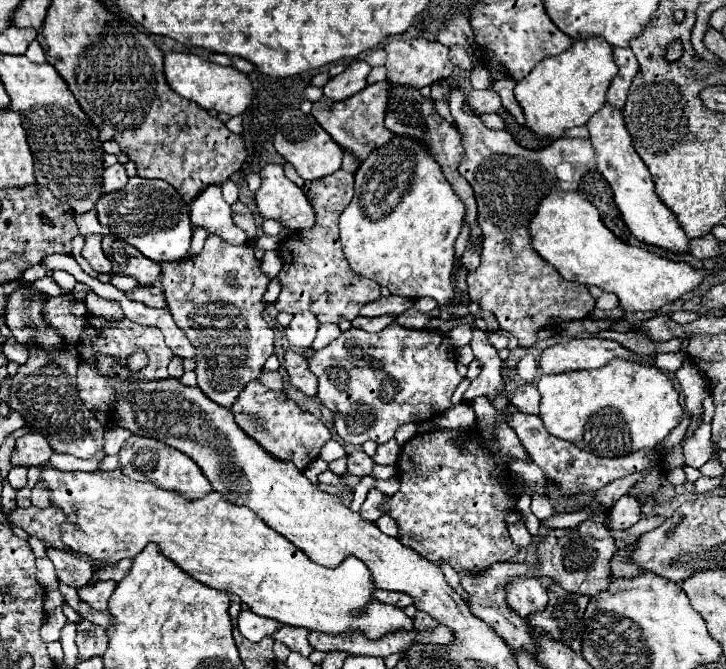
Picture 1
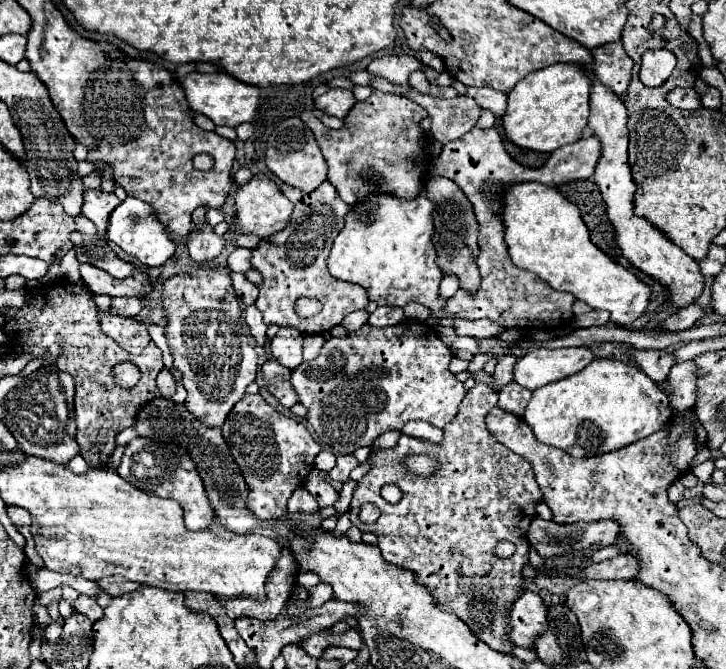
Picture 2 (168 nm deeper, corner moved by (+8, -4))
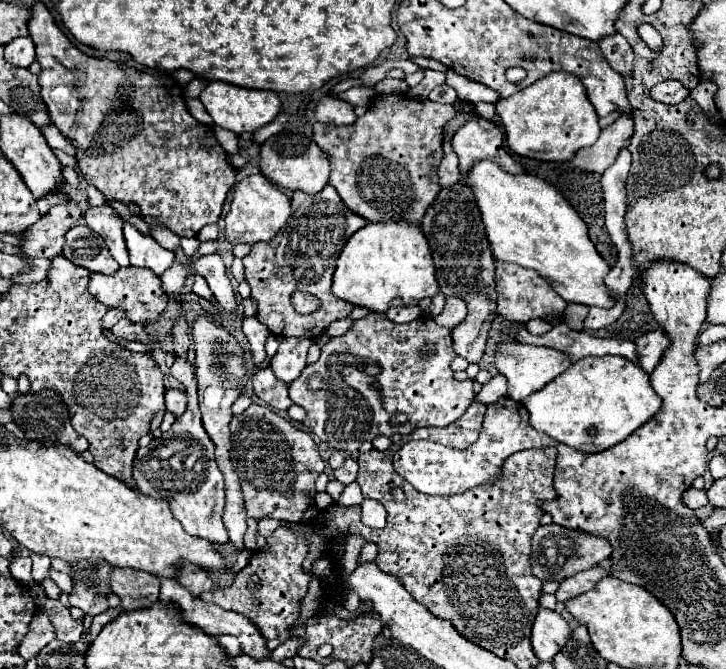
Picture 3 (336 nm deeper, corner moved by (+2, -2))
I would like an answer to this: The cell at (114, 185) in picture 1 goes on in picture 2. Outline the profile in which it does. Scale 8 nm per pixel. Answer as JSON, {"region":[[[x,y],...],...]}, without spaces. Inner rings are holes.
{"region":[[[100,189],[84,191],[84,205],[82,205],[82,215],[88,217],[102,239],[106,239],[106,229],[108,229],[108,217],[110,213],[120,205],[120,199],[114,193],[104,193]]]}

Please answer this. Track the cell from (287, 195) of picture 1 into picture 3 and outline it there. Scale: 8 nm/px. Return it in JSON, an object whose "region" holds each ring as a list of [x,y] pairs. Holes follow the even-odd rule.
{"region":[[[262,173],[244,177],[234,191],[230,213],[226,215],[226,239],[236,243],[258,243],[258,241],[270,241],[290,219],[290,199],[276,189]]]}

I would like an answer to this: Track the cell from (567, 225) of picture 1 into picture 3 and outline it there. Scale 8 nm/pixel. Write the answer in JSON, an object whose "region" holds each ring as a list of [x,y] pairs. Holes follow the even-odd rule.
{"region":[[[490,161],[476,163],[466,185],[474,191],[496,259],[538,271],[568,303],[604,309],[614,305],[604,283],[610,267],[590,241],[586,223],[560,191],[536,175],[510,175]]]}

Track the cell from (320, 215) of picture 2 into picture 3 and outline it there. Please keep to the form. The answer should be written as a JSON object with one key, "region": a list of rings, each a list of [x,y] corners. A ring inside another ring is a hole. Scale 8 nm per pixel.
{"region":[[[326,185],[322,193],[308,195],[294,191],[292,195],[292,217],[272,241],[260,241],[252,245],[252,251],[242,259],[246,267],[246,281],[252,287],[252,297],[258,301],[258,321],[264,323],[270,333],[280,337],[320,337],[326,327],[338,319],[350,315],[354,305],[332,295],[332,275],[336,259],[342,253],[346,241],[358,227],[368,221],[350,213],[332,185]],[[294,291],[306,291],[320,299],[320,309],[310,315],[298,315],[290,305]]]}

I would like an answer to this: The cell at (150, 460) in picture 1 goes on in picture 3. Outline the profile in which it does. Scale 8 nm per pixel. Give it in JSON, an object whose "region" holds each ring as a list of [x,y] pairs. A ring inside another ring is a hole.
{"region":[[[176,353],[176,361],[170,367],[174,379],[186,387],[188,407],[184,415],[174,421],[172,429],[158,439],[152,439],[148,447],[140,447],[134,457],[134,481],[136,487],[154,497],[168,501],[174,511],[174,517],[182,523],[186,533],[202,537],[210,543],[226,543],[228,533],[222,523],[224,511],[224,477],[214,461],[214,443],[206,437],[200,421],[200,409],[196,399],[196,377],[194,367],[190,365],[186,353]]]}

